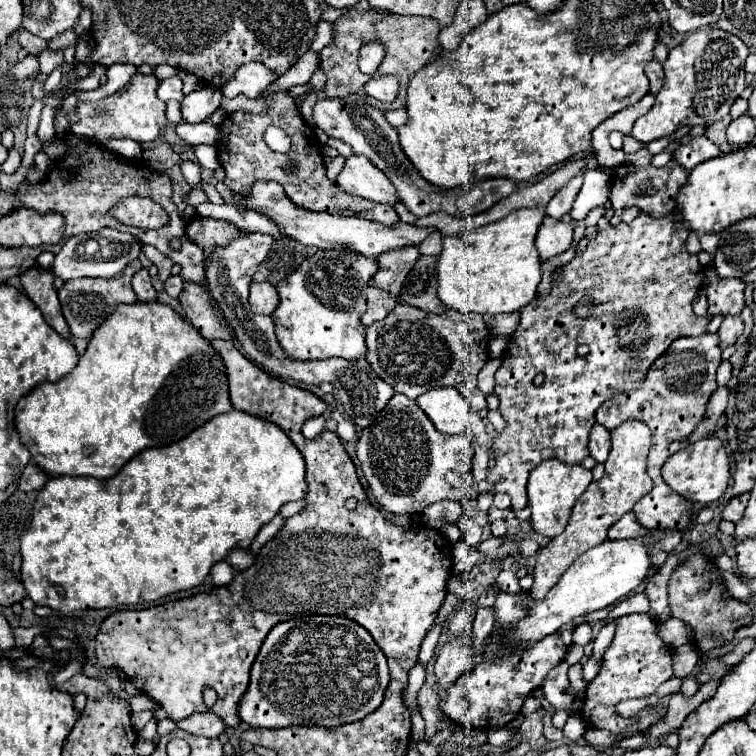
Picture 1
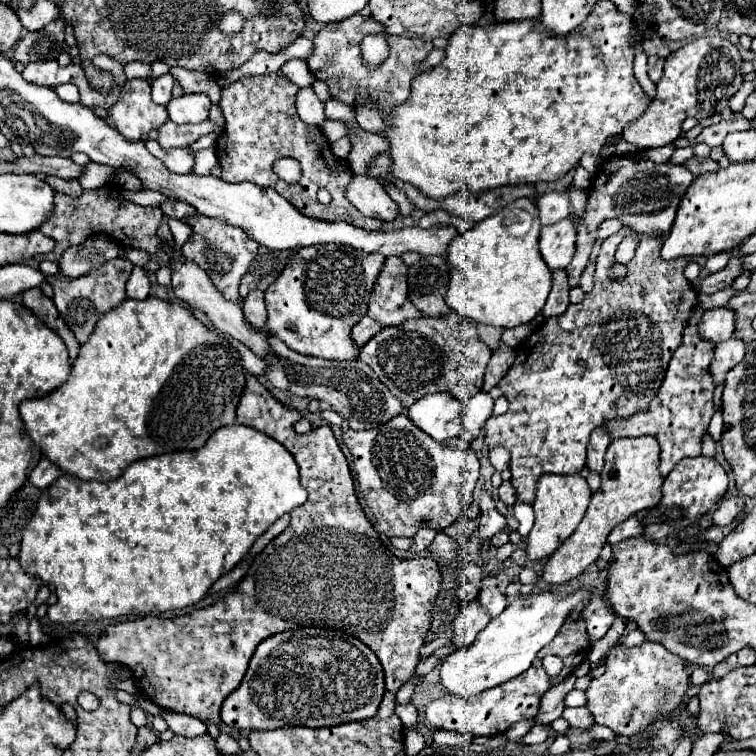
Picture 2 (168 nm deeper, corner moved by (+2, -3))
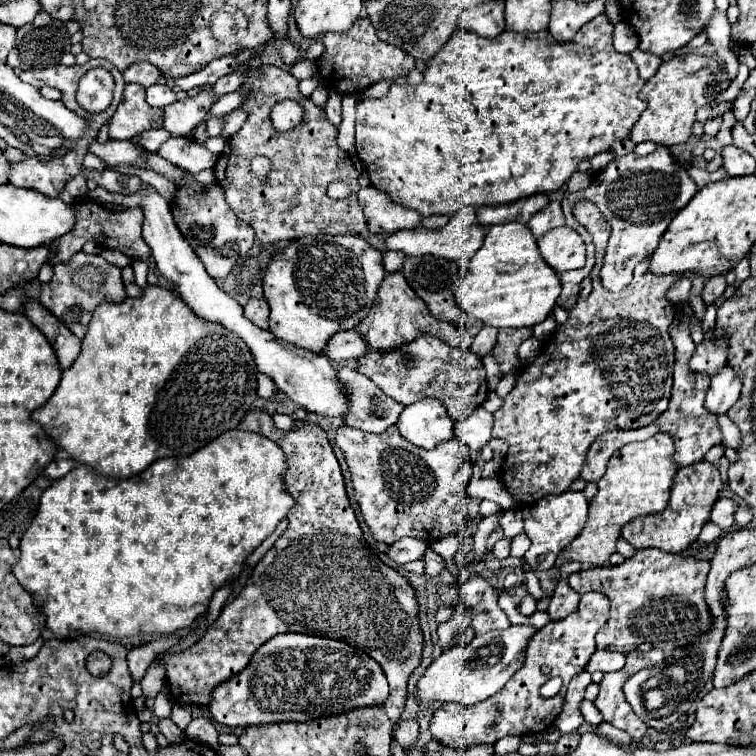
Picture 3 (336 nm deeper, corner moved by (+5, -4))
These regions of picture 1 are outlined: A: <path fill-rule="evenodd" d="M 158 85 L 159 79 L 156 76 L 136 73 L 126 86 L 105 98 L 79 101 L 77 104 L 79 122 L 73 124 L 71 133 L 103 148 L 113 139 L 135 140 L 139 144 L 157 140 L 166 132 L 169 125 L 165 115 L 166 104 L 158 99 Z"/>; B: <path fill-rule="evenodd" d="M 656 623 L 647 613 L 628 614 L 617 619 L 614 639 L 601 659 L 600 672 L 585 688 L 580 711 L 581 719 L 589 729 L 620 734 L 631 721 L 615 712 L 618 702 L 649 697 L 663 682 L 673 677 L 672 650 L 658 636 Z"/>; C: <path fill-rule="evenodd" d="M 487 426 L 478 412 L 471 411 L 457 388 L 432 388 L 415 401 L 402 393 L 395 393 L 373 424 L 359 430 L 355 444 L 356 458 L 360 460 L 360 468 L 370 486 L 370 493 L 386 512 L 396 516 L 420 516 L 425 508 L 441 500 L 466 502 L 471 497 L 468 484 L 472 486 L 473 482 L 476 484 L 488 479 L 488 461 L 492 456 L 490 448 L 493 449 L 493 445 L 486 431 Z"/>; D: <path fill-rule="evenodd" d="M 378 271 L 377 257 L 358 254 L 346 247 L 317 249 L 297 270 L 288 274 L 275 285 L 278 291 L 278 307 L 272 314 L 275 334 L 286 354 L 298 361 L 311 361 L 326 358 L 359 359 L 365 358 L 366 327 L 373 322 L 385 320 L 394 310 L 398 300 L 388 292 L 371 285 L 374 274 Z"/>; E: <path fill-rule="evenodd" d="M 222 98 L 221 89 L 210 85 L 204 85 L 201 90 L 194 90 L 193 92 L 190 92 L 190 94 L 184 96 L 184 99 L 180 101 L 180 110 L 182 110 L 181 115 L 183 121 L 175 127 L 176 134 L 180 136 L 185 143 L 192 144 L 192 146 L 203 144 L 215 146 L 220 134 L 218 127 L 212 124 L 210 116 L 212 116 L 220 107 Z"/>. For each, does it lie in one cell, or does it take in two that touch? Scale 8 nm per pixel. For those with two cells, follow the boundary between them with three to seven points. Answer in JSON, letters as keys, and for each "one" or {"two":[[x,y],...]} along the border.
{"A":"one","B":"one","C":{"two":[[415,400],[439,432],[465,435],[474,450],[471,460],[472,482]]},"D":{"two":[[370,284],[366,288],[366,307],[359,318],[365,327]]},"E":{"two":[[209,120],[196,123],[182,121]]}}

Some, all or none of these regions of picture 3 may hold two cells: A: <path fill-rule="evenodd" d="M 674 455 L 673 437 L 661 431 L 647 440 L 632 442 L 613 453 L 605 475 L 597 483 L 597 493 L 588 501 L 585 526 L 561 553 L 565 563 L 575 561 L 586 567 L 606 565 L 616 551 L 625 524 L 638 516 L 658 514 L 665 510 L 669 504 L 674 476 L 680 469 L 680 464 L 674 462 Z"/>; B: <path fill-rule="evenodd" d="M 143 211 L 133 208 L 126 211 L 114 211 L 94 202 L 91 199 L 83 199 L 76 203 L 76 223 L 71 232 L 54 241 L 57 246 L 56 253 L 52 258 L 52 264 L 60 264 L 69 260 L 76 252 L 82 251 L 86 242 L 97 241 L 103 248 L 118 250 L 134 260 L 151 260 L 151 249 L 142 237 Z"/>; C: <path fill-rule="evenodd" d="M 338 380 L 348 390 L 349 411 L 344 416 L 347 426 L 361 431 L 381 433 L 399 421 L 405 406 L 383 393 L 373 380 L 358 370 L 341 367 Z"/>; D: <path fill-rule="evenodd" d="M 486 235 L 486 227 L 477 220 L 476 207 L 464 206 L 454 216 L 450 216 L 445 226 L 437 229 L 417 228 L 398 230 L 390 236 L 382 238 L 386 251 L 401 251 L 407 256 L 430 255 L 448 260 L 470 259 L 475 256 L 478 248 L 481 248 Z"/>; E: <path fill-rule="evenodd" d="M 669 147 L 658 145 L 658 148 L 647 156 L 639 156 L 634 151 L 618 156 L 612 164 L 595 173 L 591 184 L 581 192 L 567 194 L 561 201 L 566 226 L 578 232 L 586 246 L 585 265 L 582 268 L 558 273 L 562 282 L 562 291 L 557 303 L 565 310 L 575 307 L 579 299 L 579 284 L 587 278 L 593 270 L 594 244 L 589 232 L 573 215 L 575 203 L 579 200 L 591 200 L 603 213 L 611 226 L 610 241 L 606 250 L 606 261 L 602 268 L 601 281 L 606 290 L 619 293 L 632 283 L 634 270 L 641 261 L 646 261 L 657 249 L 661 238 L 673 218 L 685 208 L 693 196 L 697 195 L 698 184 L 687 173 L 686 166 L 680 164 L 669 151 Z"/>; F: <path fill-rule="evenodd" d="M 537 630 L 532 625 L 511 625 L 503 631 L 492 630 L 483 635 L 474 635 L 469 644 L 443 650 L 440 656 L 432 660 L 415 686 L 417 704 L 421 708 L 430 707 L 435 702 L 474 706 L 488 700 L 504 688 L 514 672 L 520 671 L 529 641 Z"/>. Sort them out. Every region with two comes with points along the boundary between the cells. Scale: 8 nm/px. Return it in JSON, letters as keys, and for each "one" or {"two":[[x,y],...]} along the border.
{"A":"one","B":"one","C":"one","D":"one","E":"one","F":"one"}

